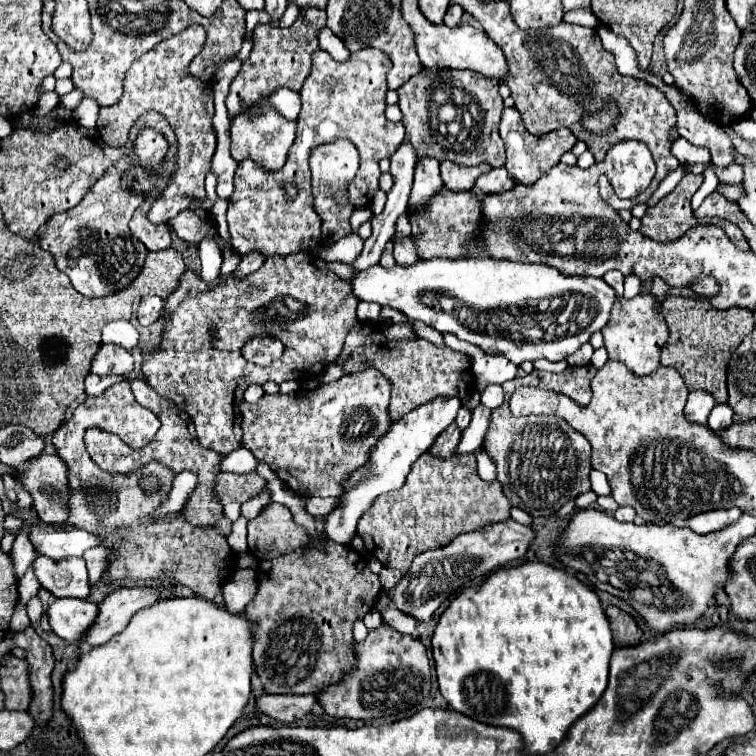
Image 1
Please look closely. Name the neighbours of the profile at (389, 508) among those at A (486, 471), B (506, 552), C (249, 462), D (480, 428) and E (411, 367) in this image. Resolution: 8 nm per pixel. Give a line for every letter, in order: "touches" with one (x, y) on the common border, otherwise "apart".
A: touches (478, 472)
B: touches (453, 539)
C: apart
D: touches (463, 454)
E: apart

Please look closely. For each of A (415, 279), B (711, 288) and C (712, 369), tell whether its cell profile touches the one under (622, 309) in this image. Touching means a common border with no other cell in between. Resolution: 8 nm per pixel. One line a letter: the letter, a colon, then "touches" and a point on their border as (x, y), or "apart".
A: touches (609, 315)
B: apart
C: touches (669, 332)

